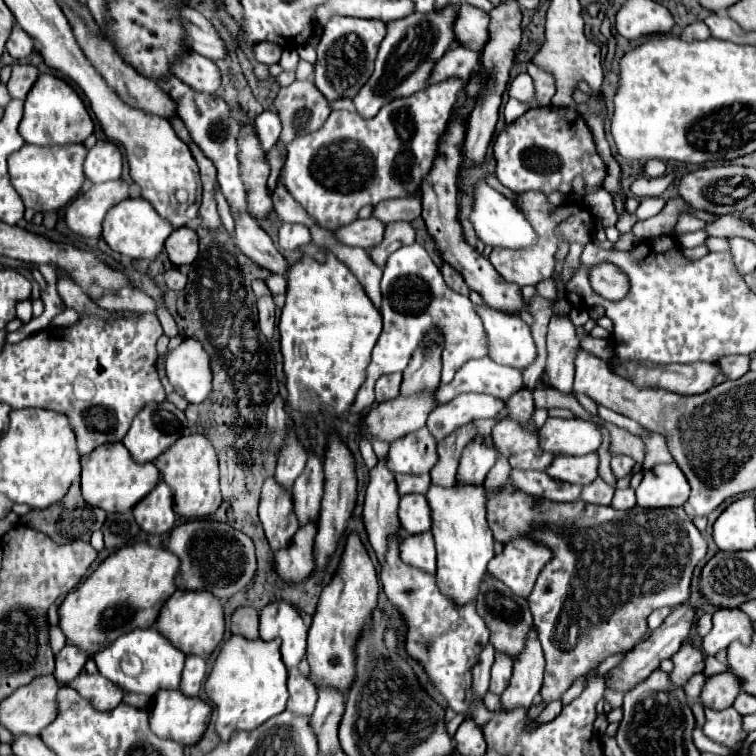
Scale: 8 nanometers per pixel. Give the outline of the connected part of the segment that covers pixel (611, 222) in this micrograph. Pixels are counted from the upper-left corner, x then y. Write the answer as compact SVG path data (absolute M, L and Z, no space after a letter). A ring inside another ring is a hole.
M597 190L589 196L585 196L585 206L591 214L603 218L603 226L615 226L617 212L615 212L615 200L607 190Z

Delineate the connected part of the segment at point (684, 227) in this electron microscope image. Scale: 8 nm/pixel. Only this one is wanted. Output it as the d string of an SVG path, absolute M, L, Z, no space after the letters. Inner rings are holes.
M683 214L679 217L677 222L677 234L685 234L685 232L695 232L695 230L701 230L705 224L703 220L697 220L697 218L691 218L689 214Z

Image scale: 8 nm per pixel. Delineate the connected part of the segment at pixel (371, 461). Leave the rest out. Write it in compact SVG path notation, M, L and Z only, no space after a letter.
M361 438L359 441L359 451L362 455L362 458L369 468L373 468L375 466L375 462L377 462L377 457L373 450L371 443L366 438Z

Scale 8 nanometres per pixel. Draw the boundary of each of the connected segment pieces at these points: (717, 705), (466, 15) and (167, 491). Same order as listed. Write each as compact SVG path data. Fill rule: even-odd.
M729 672L715 674L715 676L707 678L707 682L701 690L701 696L699 696L701 706L713 708L713 710L725 710L737 698L739 688L741 688L741 684L733 674L729 674Z
M463 4L453 30L461 46L471 50L483 50L489 38L487 26L489 26L489 14L485 10L471 4Z
M159 480L157 488L149 492L137 506L133 508L133 516L137 518L137 524L141 530L149 534L165 534L175 524L175 512L173 512L173 492L171 488Z

